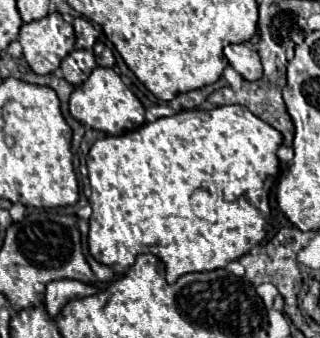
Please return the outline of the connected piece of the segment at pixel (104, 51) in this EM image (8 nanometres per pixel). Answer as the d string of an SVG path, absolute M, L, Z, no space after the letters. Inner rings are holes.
M97 42L93 47L93 52L98 66L108 68L112 68L114 66L114 54L110 48L106 48L106 44L104 44L104 42Z

